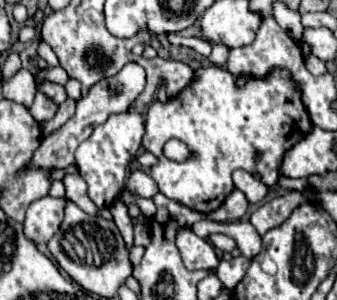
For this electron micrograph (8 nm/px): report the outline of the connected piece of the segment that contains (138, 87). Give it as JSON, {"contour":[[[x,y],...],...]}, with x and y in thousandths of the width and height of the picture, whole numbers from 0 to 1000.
{"contour":[[[374,213],[344,253],[297,267],[285,287],[267,293],[267,313],[255,327],[231,333],[226,380],[184,427],[172,427],[166,440],[142,447],[125,467],[119,493],[107,500],[107,513],[95,527],[95,553],[101,560],[178,560],[184,567],[184,560],[220,547],[226,493],[273,447],[273,433],[291,413],[315,407],[315,393],[326,380],[374,373],[386,360],[386,347],[404,333],[404,320],[427,300],[427,280],[433,280],[433,247],[427,247],[427,227],[409,220],[409,213]]]}

